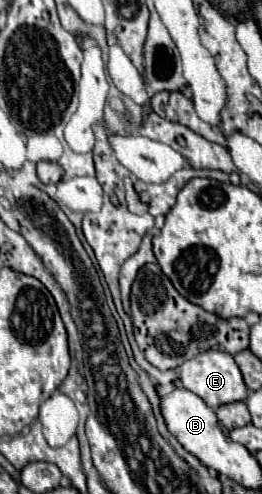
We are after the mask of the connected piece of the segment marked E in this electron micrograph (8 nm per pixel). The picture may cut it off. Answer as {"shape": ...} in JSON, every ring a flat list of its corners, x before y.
{"shape":[[208,350,204,354,198,354,196,358,190,358,188,362,184,362,180,368,180,380,184,384,186,390,198,394,212,410,216,410,222,404,230,404,236,400,244,400,246,398,246,386,242,380,242,374,234,362,234,358,226,352,218,352,218,350]]}

